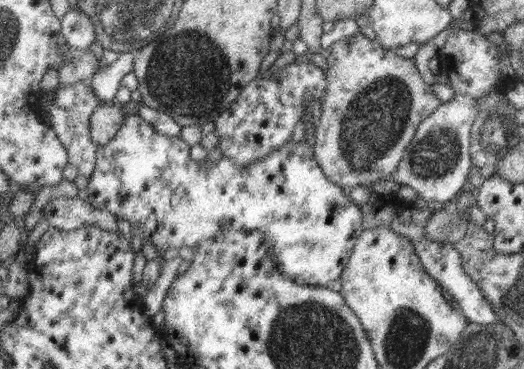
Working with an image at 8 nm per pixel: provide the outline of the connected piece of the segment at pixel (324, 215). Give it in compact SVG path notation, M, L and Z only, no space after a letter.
M126 114L116 135L108 141L106 145L97 147L95 168L87 185L90 190L88 203L90 203L92 209L104 209L104 211L109 211L109 213L118 215L124 220L126 219L134 230L138 230L141 233L143 243L150 241L158 252L160 250L165 251L168 247L176 247L178 250L182 247L188 247L195 250L196 246L201 241L214 237L224 230L254 231L254 229L258 229L258 231L261 231L270 239L269 242L270 245L272 245L271 252L278 269L295 282L324 288L330 286L338 277L341 277L344 266L348 263L349 257L351 256L354 244L363 230L361 226L362 212L360 212L360 208L358 208L352 198L342 192L340 186L332 183L332 181L324 175L323 169L316 161L313 147L306 142L306 138L300 140L298 144L294 144L291 138L290 141L287 141L282 147L279 147L279 149L275 149L266 157L251 161L248 165L236 165L235 161L230 161L227 157L221 158L217 164L198 163L190 159L190 148L191 146L188 145L181 136L168 137L167 135L158 133L139 115Z

